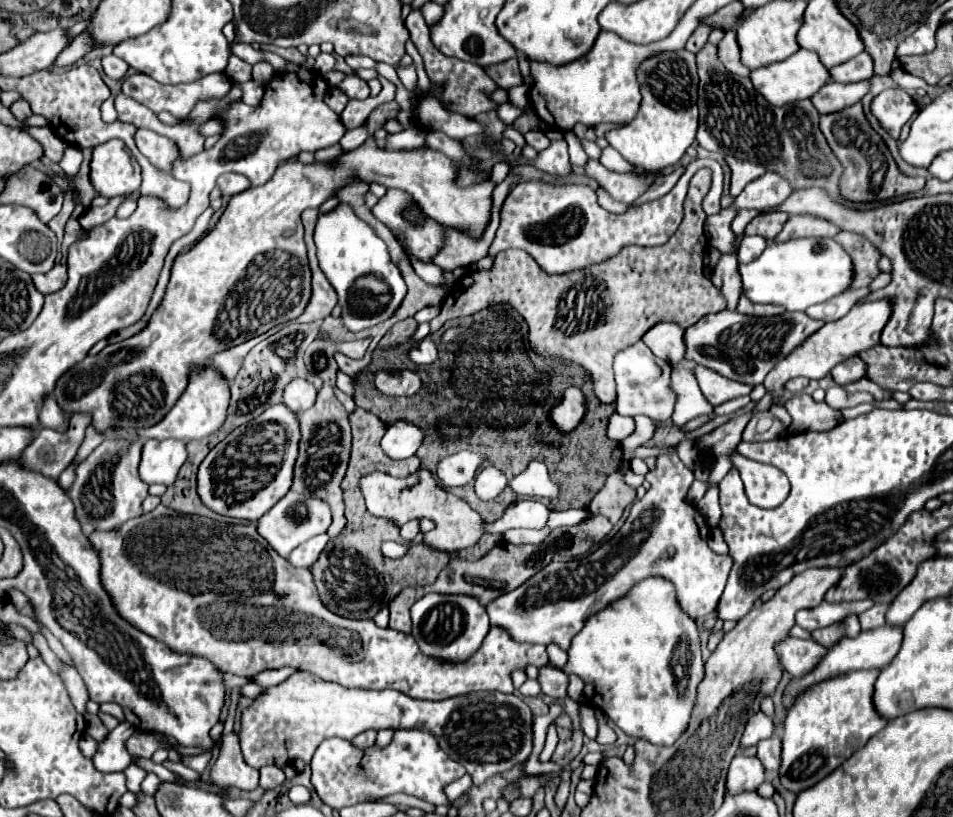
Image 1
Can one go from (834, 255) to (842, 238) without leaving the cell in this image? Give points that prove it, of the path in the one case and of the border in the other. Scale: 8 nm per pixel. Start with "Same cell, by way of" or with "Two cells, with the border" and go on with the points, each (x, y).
Two cells, with the border (833, 238), (849, 254), (849, 257), (852, 261), (853, 280), (848, 290)

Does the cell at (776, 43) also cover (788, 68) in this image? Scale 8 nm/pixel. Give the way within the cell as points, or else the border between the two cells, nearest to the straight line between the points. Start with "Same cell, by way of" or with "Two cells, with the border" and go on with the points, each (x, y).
Two cells, with the border (751, 71), (783, 61), (783, 59), (790, 57), (800, 48)

